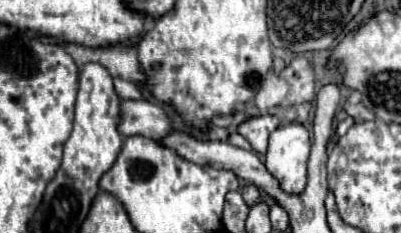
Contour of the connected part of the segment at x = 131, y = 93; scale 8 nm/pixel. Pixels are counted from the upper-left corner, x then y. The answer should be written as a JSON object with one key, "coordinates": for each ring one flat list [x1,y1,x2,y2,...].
{"coordinates":[[117,77,115,85,117,85,117,93,121,93,121,99,141,99,141,91,135,83,129,83]]}

